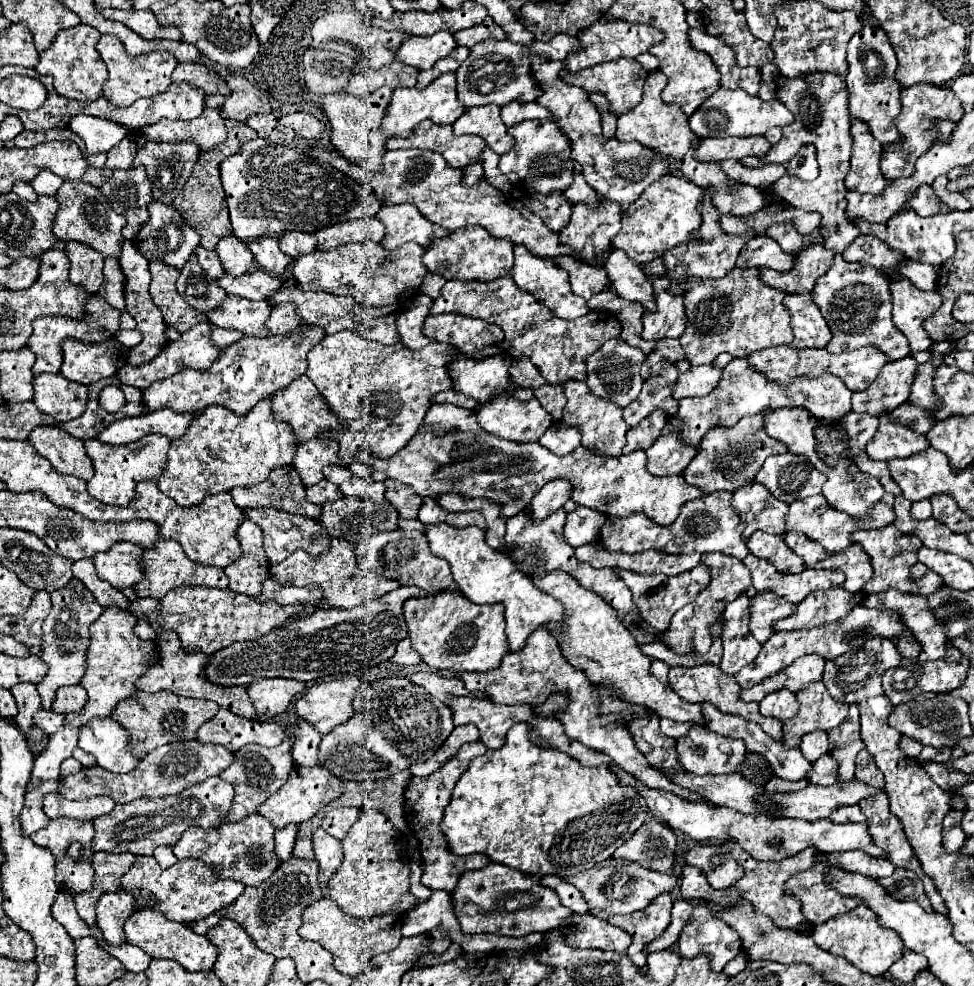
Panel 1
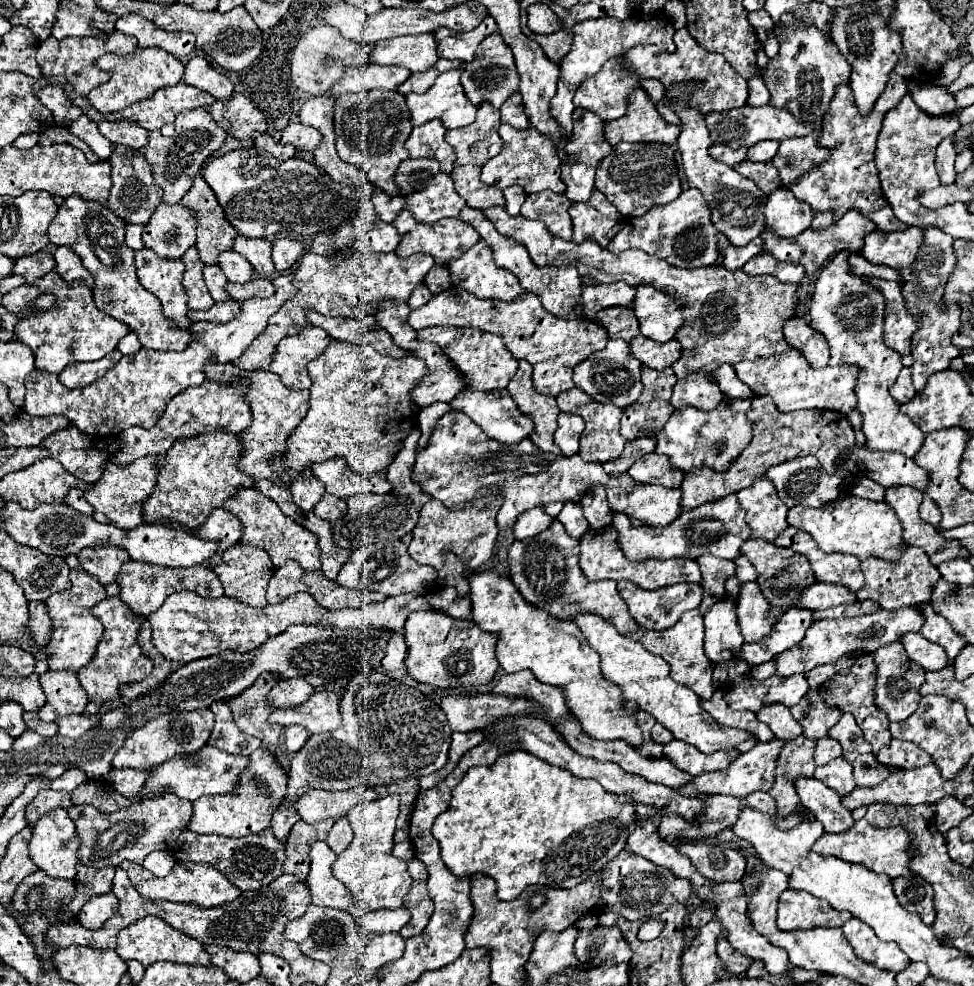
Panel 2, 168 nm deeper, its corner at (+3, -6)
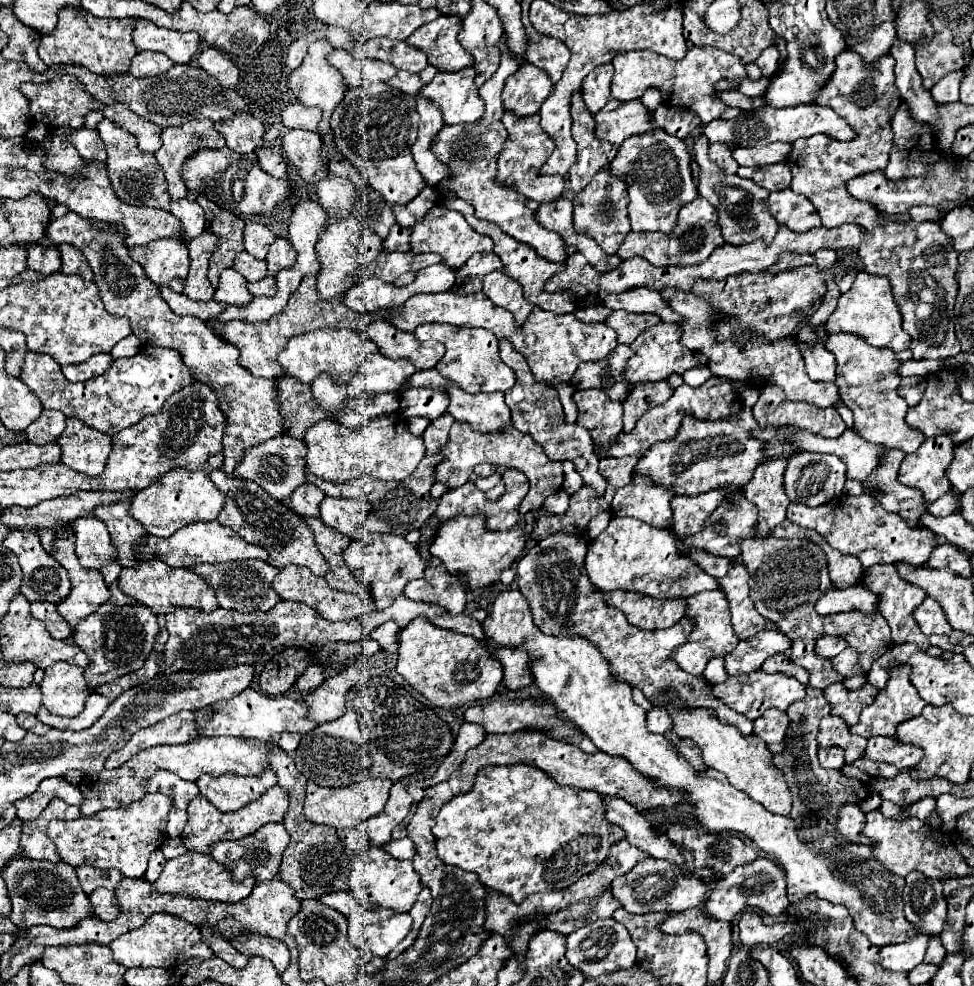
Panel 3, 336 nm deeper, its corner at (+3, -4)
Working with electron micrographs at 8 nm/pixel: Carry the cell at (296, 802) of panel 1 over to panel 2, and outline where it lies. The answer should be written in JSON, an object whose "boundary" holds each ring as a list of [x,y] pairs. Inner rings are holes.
{"boundary":[[[355,786],[345,792],[329,792],[329,790],[307,790],[297,802],[283,800],[281,806],[293,806],[303,822],[319,822],[325,818],[341,818],[345,816],[355,804],[371,802],[377,794],[373,788]]]}

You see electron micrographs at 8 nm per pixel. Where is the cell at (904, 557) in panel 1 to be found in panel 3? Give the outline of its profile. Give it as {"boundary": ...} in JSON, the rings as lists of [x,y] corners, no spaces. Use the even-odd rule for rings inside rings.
{"boundary":[[[879,564],[879,566],[873,566],[873,568],[867,568],[863,572],[863,578],[861,578],[863,586],[867,590],[871,590],[873,594],[879,596],[879,608],[881,608],[881,614],[883,618],[887,620],[889,628],[891,628],[891,638],[895,644],[905,644],[905,642],[915,642],[923,652],[929,650],[929,638],[921,632],[919,624],[913,620],[913,608],[917,608],[917,604],[921,604],[925,600],[925,592],[905,580],[901,580],[899,572],[897,572],[897,566],[895,564]]]}

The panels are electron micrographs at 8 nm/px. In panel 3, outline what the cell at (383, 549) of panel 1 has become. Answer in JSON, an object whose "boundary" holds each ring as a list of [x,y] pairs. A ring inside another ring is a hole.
{"boundary":[[[371,534],[361,542],[351,542],[349,548],[343,552],[343,560],[357,580],[371,584],[377,610],[385,610],[387,606],[391,606],[393,600],[403,594],[405,584],[409,580],[423,578],[423,572],[429,566],[429,562],[423,560],[423,556],[419,554],[417,544],[409,544],[405,538],[395,534]]]}

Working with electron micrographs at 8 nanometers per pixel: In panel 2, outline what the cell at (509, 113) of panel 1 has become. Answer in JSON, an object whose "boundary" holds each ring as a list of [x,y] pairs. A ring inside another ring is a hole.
{"boundary":[[[513,94],[505,100],[505,104],[501,106],[501,122],[509,124],[509,126],[515,126],[519,130],[525,130],[529,128],[529,120],[525,116],[525,110],[523,110],[523,102],[521,102],[521,94]]]}

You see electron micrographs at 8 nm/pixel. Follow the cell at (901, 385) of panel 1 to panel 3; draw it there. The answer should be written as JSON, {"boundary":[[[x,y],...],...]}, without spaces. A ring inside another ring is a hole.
{"boundary":[[[909,376],[909,378],[901,378],[899,384],[899,396],[909,404],[909,406],[917,406],[921,402],[921,396],[927,388],[927,380],[921,376]]]}

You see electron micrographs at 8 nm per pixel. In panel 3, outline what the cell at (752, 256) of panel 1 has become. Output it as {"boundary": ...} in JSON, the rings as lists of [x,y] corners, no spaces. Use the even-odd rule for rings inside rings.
{"boundary":[[[783,252],[777,260],[777,264],[769,266],[767,270],[769,272],[783,272],[783,270],[793,270],[793,268],[799,268],[799,266],[807,266],[807,264],[815,264],[815,258],[813,254],[799,254],[799,252]]]}

